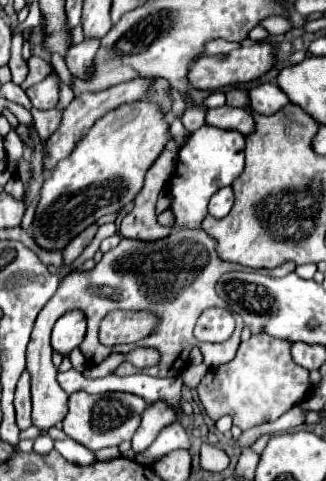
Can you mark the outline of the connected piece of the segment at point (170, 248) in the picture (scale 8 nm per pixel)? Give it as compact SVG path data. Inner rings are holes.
M179 229L171 235L157 241L139 241L123 237L121 243L107 251L103 259L91 269L75 269L67 273L57 293L49 299L49 303L37 315L31 341L27 347L27 371L31 373L31 395L33 395L33 425L41 429L55 427L67 415L65 411L65 391L61 391L57 383L57 371L51 363L51 329L55 321L67 311L83 311L87 317L87 337L81 343L81 353L89 361L89 365L101 363L109 353L129 353L135 347L155 347L161 353L161 361L155 367L135 369L131 363L121 363L115 371L117 375L145 373L153 377L175 377L187 365L189 351L199 347L205 355L207 367L217 367L221 363L229 363L235 357L241 342L241 332L245 326L242 317L235 314L236 327L234 333L225 343L201 343L193 335L193 327L201 313L209 307L221 307L221 299L215 293L215 277L221 277L225 271L237 269L235 265L227 265L217 255L217 241L207 235L203 229ZM117 309L131 311L151 311L157 315L157 331L149 337L131 343L131 345L115 345L107 347L99 341L99 325L103 317ZM61 391L61 393L59 393Z

